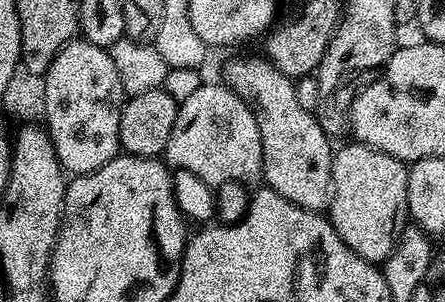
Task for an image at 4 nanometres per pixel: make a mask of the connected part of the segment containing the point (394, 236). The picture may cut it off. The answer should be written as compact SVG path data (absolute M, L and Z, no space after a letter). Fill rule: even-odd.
M351 141L350 146L337 147L332 160L332 191L328 217L336 228L340 240L348 244L352 252L356 252L366 262L381 264L396 248L398 237L408 224L408 166L399 158L388 156L384 152L364 146L360 142Z

